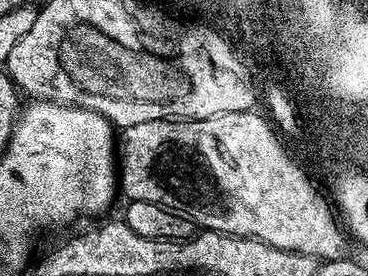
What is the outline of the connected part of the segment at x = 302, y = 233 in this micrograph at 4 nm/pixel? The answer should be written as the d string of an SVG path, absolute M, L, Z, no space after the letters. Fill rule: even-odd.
M254 109L241 112L229 112L212 118L193 118L190 120L149 120L145 124L133 124L122 127L121 137L117 142L117 182L121 187L121 194L127 200L149 200L149 204L161 204L167 210L191 219L196 227L205 230L216 230L222 234L232 234L242 238L256 238L273 248L292 250L298 254L309 254L316 260L330 260L340 257L349 243L348 235L333 209L332 203L325 197L324 191L291 159L289 151L283 147L284 139L280 137L274 125L264 115L255 114Z

